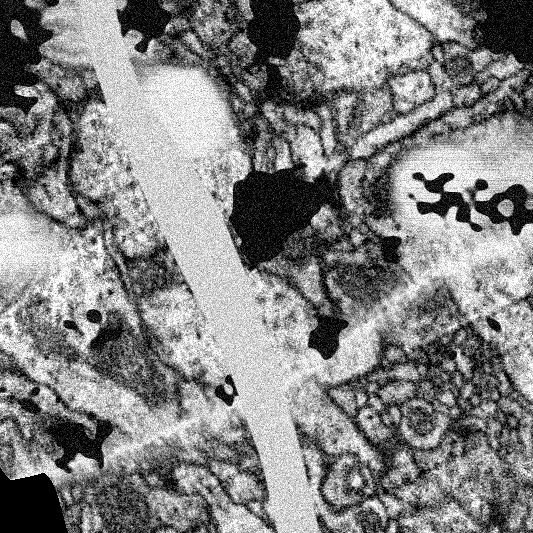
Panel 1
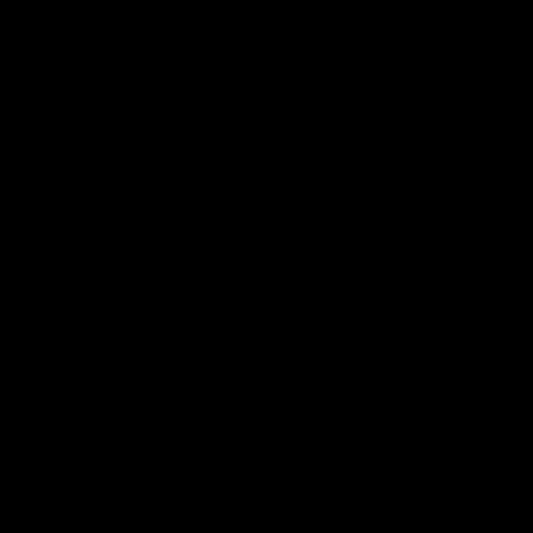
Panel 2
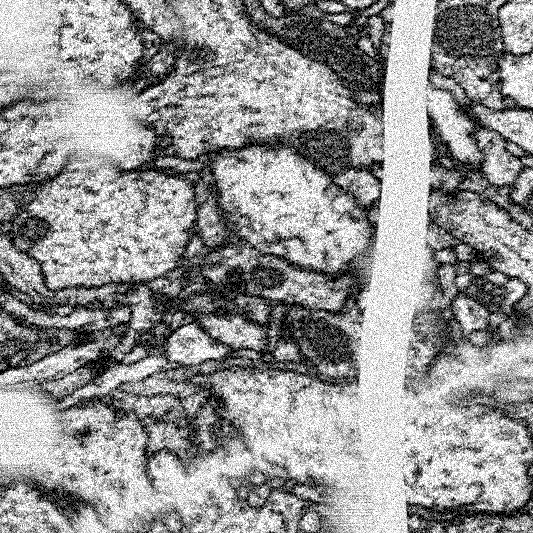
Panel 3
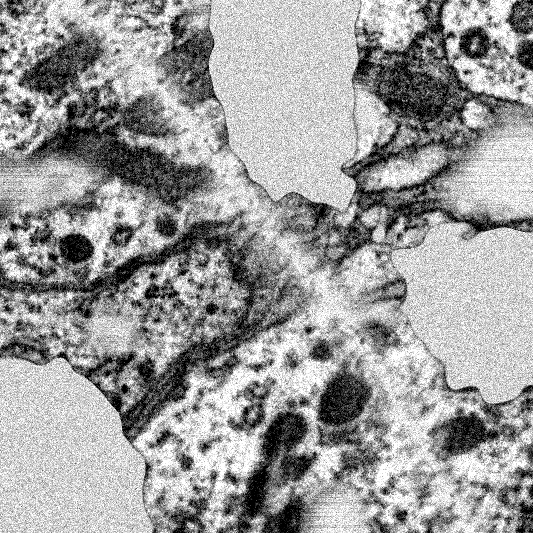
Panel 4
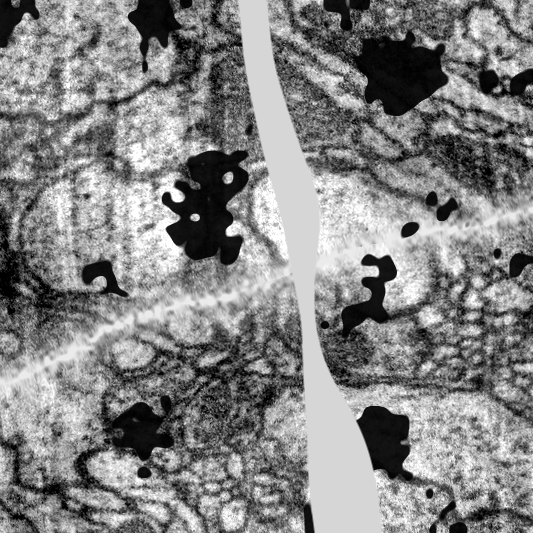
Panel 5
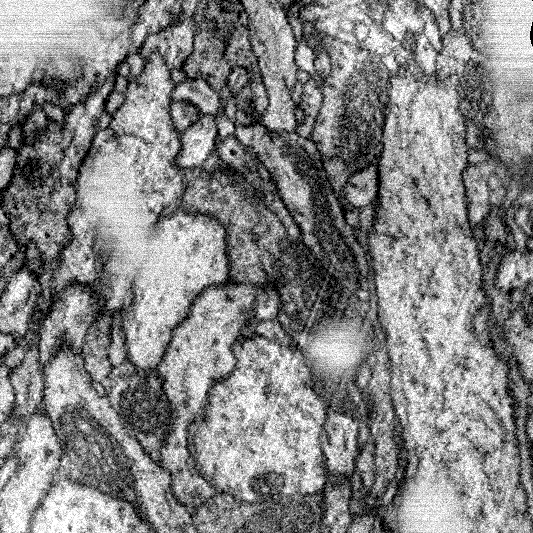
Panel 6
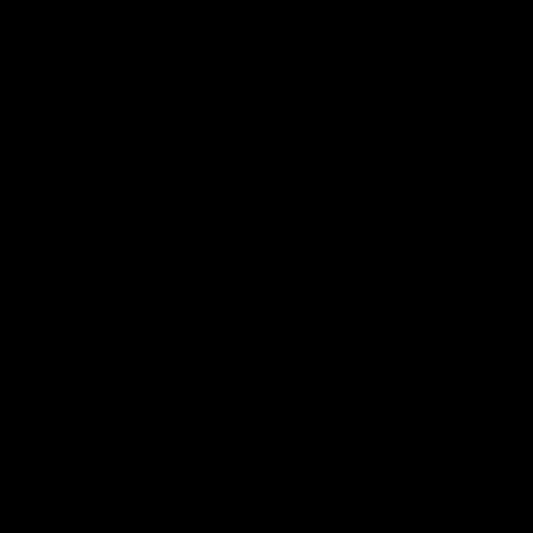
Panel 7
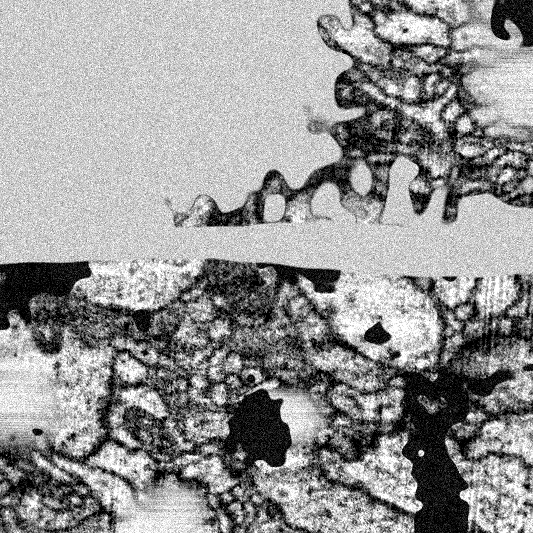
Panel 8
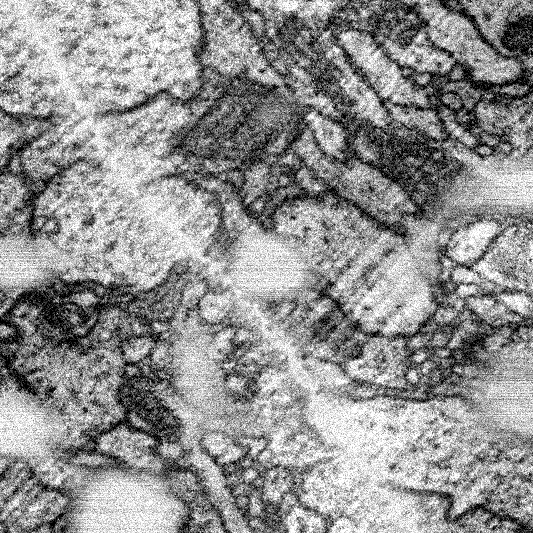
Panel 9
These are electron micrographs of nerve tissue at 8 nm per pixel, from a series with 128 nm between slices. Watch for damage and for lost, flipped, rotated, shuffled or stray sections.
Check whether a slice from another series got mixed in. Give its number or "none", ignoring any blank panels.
4

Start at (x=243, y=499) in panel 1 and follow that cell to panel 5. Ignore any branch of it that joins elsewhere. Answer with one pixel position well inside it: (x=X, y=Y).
(x=469, y=121)

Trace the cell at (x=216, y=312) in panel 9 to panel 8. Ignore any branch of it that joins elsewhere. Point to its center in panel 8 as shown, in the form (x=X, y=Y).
(x=219, y=330)

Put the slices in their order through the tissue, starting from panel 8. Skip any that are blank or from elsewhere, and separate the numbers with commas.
8, 9, 5, 1, 3, 6

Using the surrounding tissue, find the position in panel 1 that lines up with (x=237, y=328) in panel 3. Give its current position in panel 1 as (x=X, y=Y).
(x=324, y=225)

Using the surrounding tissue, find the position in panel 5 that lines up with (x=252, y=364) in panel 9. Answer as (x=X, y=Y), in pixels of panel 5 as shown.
(x=229, y=379)

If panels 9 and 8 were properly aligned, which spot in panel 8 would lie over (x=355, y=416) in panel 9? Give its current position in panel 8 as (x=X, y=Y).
(x=354, y=432)

